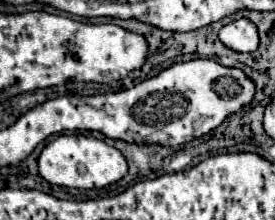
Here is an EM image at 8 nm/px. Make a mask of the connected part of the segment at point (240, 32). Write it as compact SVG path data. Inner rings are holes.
M235 19L219 31L219 39L225 47L239 51L239 53L253 53L259 45L259 33L253 21L249 19Z

